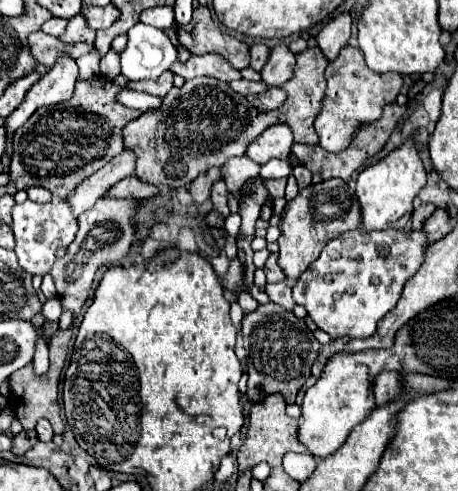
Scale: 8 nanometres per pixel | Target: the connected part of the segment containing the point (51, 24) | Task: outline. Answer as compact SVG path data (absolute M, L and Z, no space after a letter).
M53 17L53 19L49 19L47 23L43 23L41 31L45 31L45 33L49 33L49 35L59 37L59 35L63 35L63 33L65 33L65 27L67 27L67 19Z

